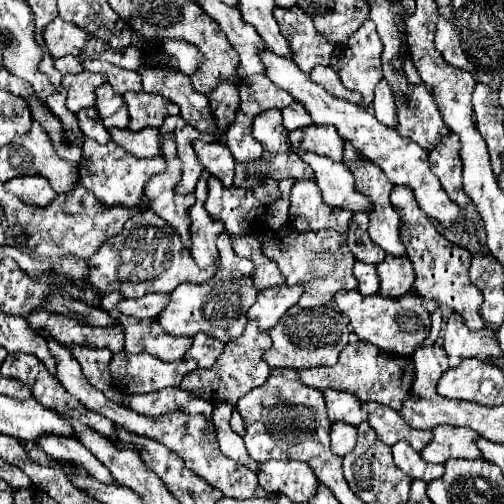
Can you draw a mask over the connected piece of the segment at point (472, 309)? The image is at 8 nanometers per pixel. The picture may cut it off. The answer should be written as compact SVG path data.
M395 185L391 189L391 203L401 217L401 241L405 245L407 257L411 259L413 269L415 269L415 285L413 285L415 291L421 297L435 299L435 301L439 301L439 305L445 305L451 311L459 313L463 317L463 323L469 329L487 327L487 323L479 315L479 305L483 301L483 295L469 281L471 255L465 249L449 243L445 237L441 237L437 233L433 221L419 209L419 205L407 185Z

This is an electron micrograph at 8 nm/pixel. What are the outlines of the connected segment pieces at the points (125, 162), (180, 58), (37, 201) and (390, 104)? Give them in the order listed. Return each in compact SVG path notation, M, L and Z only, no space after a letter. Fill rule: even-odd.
M91 139L83 141L83 157L79 161L79 181L85 185L85 189L93 191L93 195L107 207L129 207L129 209L139 209L141 205L141 195L145 183L161 173L165 169L165 159L161 155L153 159L137 159L129 153L125 153L119 145L113 141L105 145L97 145Z
M167 41L163 45L163 51L177 59L181 73L193 73L201 61L201 53L195 45L189 45L187 41Z
M35 175L35 177L15 177L5 183L5 191L17 195L23 203L43 207L55 199L55 191L51 189L49 181Z
M381 83L375 87L375 99L373 99L373 111L375 111L375 117L387 125L387 127L393 127L397 121L395 121L395 99L391 95L391 89L387 83Z

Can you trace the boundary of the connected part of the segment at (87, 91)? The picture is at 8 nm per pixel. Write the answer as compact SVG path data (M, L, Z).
M83 71L79 75L63 75L61 87L67 93L67 109L71 113L79 113L79 109L91 107L95 103L95 89L103 83L105 79L91 71Z

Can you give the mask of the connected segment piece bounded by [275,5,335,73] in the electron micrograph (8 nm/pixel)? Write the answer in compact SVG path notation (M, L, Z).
M297 5L291 9L275 7L275 19L281 27L281 33L291 45L293 63L303 73L311 73L315 65L329 65L335 47L317 33L307 13L303 13Z

